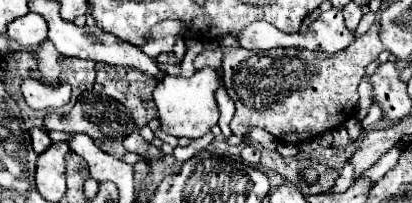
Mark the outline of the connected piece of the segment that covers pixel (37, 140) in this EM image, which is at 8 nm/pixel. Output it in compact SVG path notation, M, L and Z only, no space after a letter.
M31 128L29 134L31 134L31 144L33 144L35 154L41 154L41 152L45 152L51 146L51 138L49 138L49 134L45 130Z

